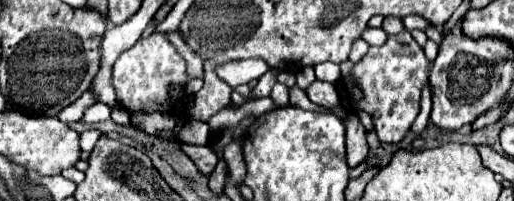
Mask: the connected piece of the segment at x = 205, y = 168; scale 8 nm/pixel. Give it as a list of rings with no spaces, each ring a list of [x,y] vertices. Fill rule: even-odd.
[[[181,143],[181,151],[185,151],[191,161],[197,165],[197,169],[203,173],[203,175],[211,175],[215,165],[217,165],[217,155],[215,151],[211,151],[209,147],[195,147],[195,145],[185,145]]]

